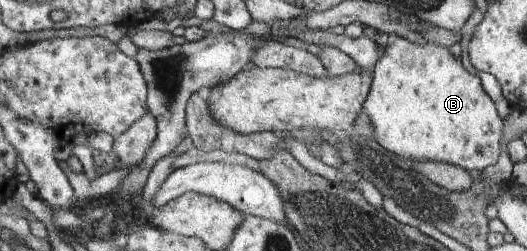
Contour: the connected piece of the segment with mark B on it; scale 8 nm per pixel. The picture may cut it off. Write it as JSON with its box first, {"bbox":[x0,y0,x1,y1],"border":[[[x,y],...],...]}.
{"bbox":[364,36,503,172],"border":[[[398,36],[375,64],[364,110],[372,120],[375,138],[385,148],[411,162],[441,161],[460,166],[467,172],[481,171],[497,162],[503,122],[499,120],[493,102],[483,92],[479,78],[471,76],[447,46],[430,41],[416,43]]]}

